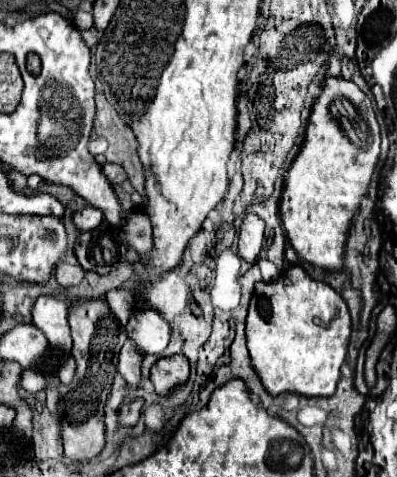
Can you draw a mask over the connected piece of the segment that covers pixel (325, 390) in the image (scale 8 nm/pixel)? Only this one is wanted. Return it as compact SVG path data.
M289 266L273 282L257 282L249 312L247 312L247 348L251 356L251 366L257 372L261 384L273 396L283 392L297 392L303 396L331 396L341 378L341 364L345 362L347 344L351 334L351 318L347 304L341 294L337 294L329 284L313 280L301 266Z

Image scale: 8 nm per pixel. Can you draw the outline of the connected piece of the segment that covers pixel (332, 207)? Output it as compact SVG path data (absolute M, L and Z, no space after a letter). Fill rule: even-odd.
M325 76L321 94L315 98L311 116L305 130L305 140L293 164L287 170L283 194L279 200L279 218L293 250L307 262L317 264L325 270L343 268L343 248L347 242L347 230L359 208L361 198L367 194L375 164L379 160L379 124L371 100L359 90L359 86L343 76Z

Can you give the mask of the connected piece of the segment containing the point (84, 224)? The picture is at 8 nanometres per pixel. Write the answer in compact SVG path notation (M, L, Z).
M87 206L85 210L73 214L73 222L75 222L75 226L77 226L79 230L95 230L95 228L99 228L99 224L103 222L103 214L101 214L97 208Z

